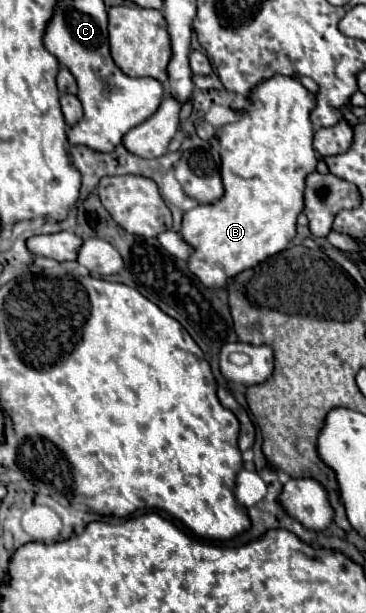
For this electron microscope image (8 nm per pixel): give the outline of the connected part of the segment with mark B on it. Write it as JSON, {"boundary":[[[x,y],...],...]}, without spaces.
{"boundary":[[[273,76],[271,80],[265,80],[261,82],[253,94],[251,94],[251,108],[249,110],[243,110],[243,118],[239,122],[233,122],[233,124],[225,124],[221,128],[221,134],[219,134],[219,144],[221,144],[221,176],[223,176],[223,186],[225,186],[225,194],[221,200],[217,200],[215,204],[199,204],[195,206],[193,210],[185,212],[183,214],[183,220],[181,220],[181,238],[193,246],[193,254],[189,256],[189,270],[203,282],[203,286],[211,288],[211,290],[225,290],[227,282],[241,274],[243,270],[249,270],[249,268],[255,268],[259,262],[263,262],[265,258],[277,254],[277,252],[283,252],[289,242],[295,238],[295,226],[297,226],[297,216],[301,214],[303,210],[303,188],[305,188],[305,176],[311,174],[317,166],[317,158],[315,158],[315,148],[313,148],[313,128],[311,128],[311,120],[309,120],[309,112],[315,108],[315,94],[311,94],[299,80],[293,80],[293,78],[287,78],[287,76]]]}

